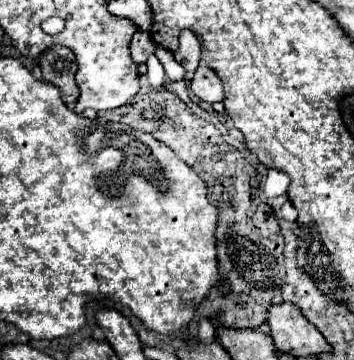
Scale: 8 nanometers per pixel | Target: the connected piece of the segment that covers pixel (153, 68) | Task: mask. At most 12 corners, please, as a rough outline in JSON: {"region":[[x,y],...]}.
{"region":[[156,55],[148,57],[148,77],[154,89],[164,87],[166,73]]}

